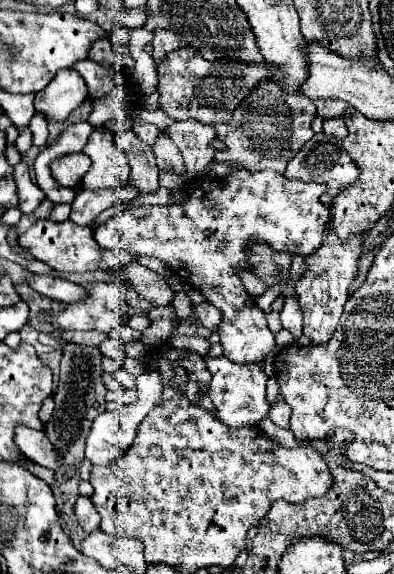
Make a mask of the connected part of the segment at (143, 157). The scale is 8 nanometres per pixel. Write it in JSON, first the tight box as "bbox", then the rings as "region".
{"bbox":[115,130,160,195],"region":[[[132,130],[115,134],[116,146],[122,149],[122,153],[128,157],[132,173],[130,183],[136,187],[140,195],[144,193],[156,193],[160,189],[156,159],[152,155],[152,147],[146,145]]]}

